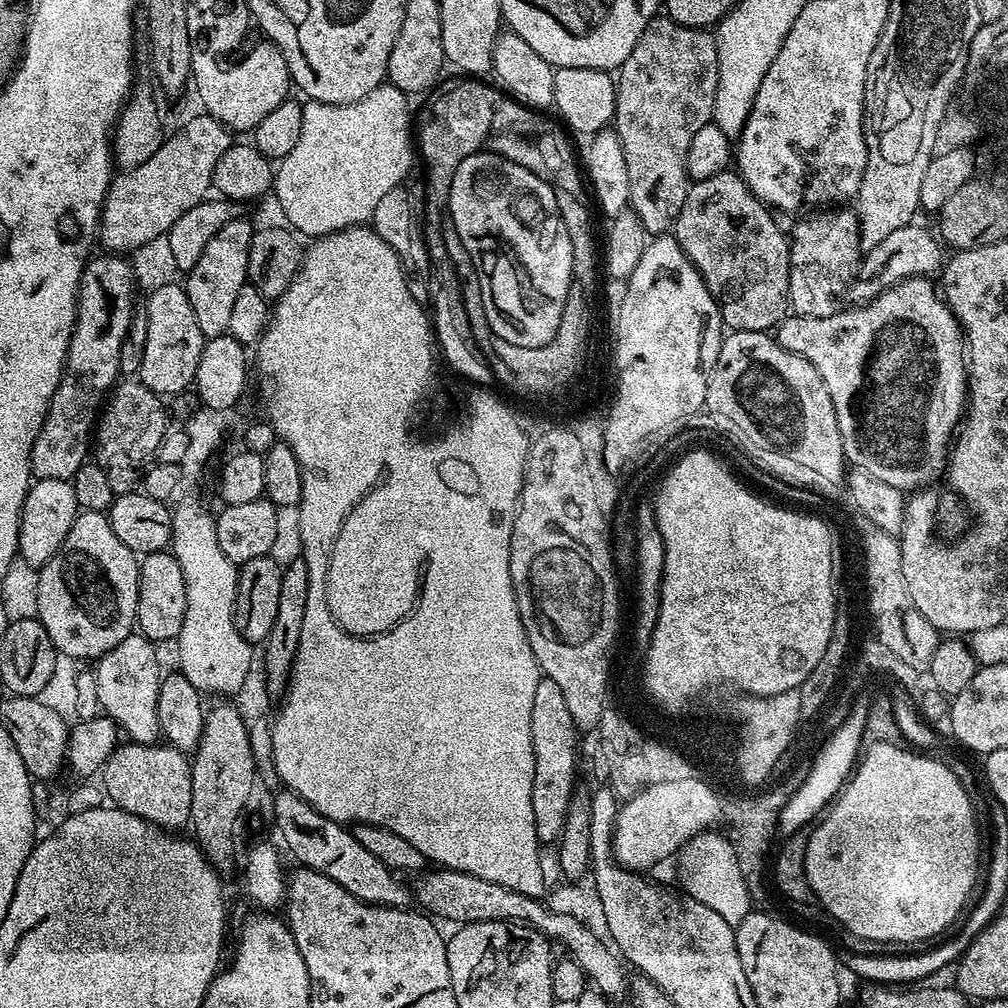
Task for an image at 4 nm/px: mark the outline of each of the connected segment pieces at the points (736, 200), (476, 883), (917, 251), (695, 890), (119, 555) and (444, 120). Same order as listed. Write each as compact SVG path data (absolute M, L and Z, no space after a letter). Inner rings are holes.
M725 170L705 180L695 181L682 202L682 210L674 225L680 248L690 258L710 294L720 306L720 319L732 332L768 332L784 319L789 311L790 282L789 237L772 221L769 205L763 204L735 171Z
M438 868L429 871L423 875L424 885L417 892L414 892L420 905L427 913L435 917L442 917L446 920L454 922L453 924L476 923L478 921L490 920L510 920L515 923L523 923L528 927L536 928L544 936L547 936L551 941L564 944L568 947L567 952L580 966L582 966L585 975L594 983L596 991L608 997L612 1002L618 1001L620 995L627 993L630 988L630 980L628 974L625 974L625 965L621 959L615 954L615 951L605 942L597 938L582 922L578 922L569 914L560 914L548 908L547 905L540 901L537 897L532 897L524 894L518 894L517 891L510 890L508 887L502 886L500 883L492 883L488 879L478 878L476 875L470 875L468 872L454 871L452 869Z
M913 222L902 226L902 230L892 231L888 237L882 238L882 242L878 242L878 246L867 249L863 253L855 280L847 288L847 299L852 299L849 301L856 306L866 304L900 280L908 280L912 276L927 277L932 274L928 272L932 271L935 273L942 264L942 244L933 233L932 236L920 222Z
M716 830L698 833L680 849L678 861L680 876L684 879L683 891L702 902L702 906L710 906L710 910L722 914L728 924L735 926L742 922L742 918L746 918L748 912L753 911L754 904L748 897L749 881L738 866L735 843L725 836L719 836Z
M81 511L74 526L70 526L70 534L66 534L66 542L62 542L58 554L54 554L54 558L50 558L50 562L43 564L38 571L36 615L42 626L46 626L46 634L50 634L50 642L59 655L95 662L114 650L122 638L133 635L140 589L138 556L119 540L118 534L114 534L112 523L105 513Z
M474 78L446 91L428 112L428 121L418 128L418 156L422 159L424 178L440 178L444 172L454 172L470 154L491 141L492 136L518 124L516 112L523 111L520 101L503 89L476 82Z

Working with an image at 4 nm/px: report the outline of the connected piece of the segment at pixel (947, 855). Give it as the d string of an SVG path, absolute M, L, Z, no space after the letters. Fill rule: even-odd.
M874 744L859 757L850 779L844 784L838 799L827 809L824 821L812 829L812 837L806 846L804 878L809 880L810 890L821 906L848 932L864 940L881 940L884 944L912 944L915 940L928 940L944 932L969 907L972 887L976 884L976 871L980 868L980 836L976 833L976 812L972 809L969 789L957 778L955 771L947 768L932 754L921 754L900 744Z

